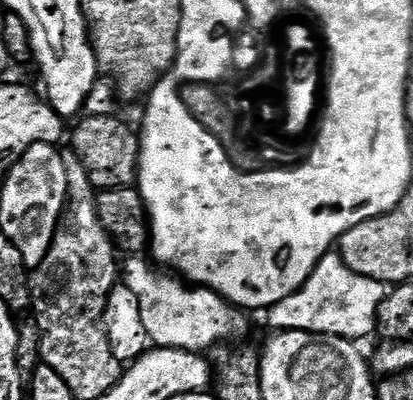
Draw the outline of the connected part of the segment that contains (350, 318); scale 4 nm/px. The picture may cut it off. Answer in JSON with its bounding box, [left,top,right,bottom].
[268,252,388,340]

